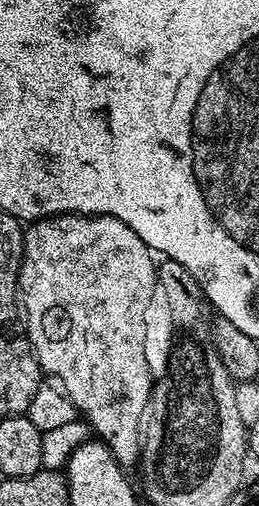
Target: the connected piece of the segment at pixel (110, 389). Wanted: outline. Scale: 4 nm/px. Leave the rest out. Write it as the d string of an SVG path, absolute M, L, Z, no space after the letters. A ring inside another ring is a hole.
M50 215L44 219L30 222L24 228L25 243L19 268L19 299L23 304L23 327L29 343L33 347L33 356L37 359L46 376L54 375L58 379L60 390L77 406L80 418L86 419L93 426L93 431L100 442L106 443L122 468L136 468L141 458L141 437L143 420L149 410L149 396L153 393L153 372L147 365L145 356L145 314L151 301L153 286L157 280L157 267L153 259L154 252L123 221L110 215Z

